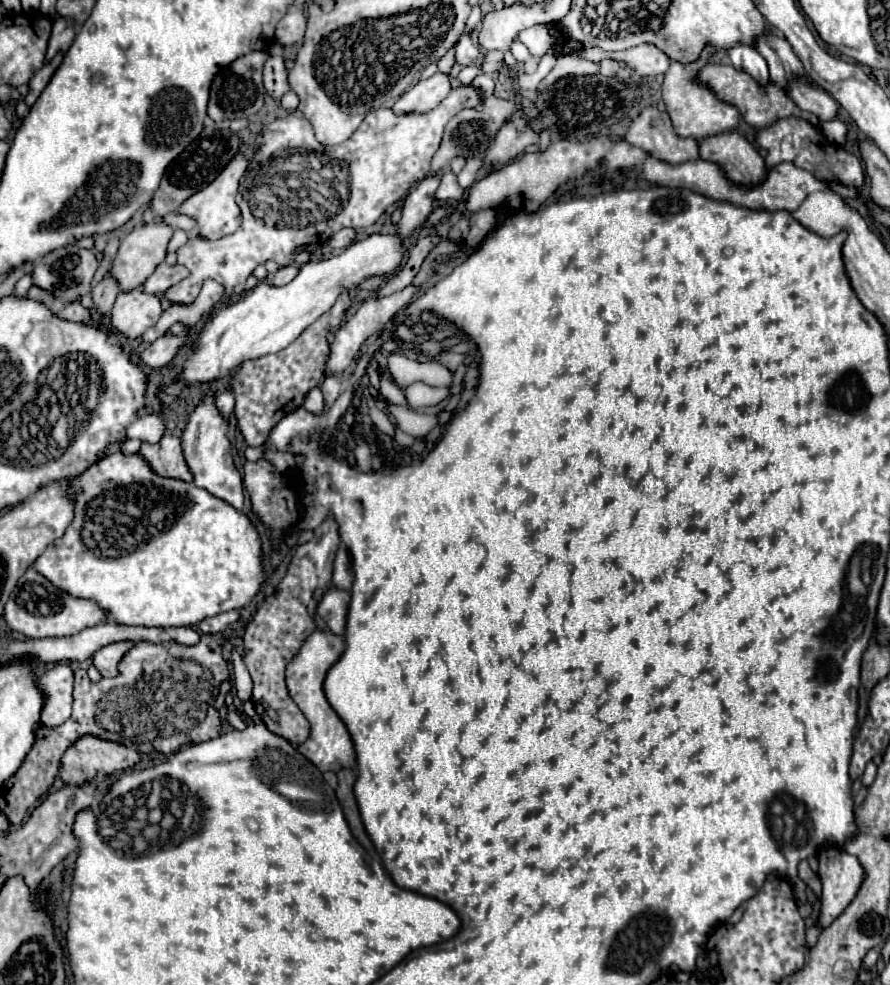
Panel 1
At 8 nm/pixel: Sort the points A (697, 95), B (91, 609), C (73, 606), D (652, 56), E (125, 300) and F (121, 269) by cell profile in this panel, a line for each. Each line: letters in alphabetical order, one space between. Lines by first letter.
A
B C
D
E
F

